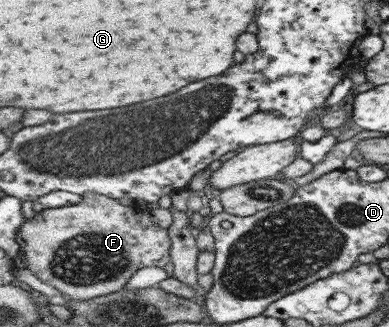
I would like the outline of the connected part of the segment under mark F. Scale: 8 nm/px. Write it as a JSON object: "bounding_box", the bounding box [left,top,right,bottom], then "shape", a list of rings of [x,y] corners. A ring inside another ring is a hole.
{"bounding_box":[17,193,172,301],"shape":[[[89,193],[81,203],[62,208],[43,209],[34,219],[26,220],[17,234],[17,244],[26,256],[28,270],[45,284],[59,290],[65,298],[85,301],[107,296],[126,288],[133,275],[142,268],[163,267],[172,262],[172,240],[166,228],[152,221],[151,212],[131,202]]]}

